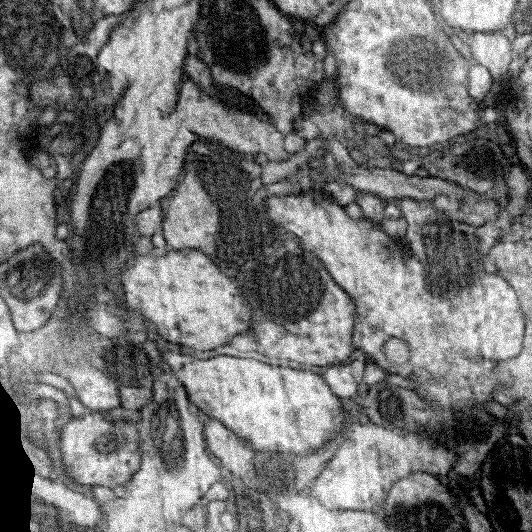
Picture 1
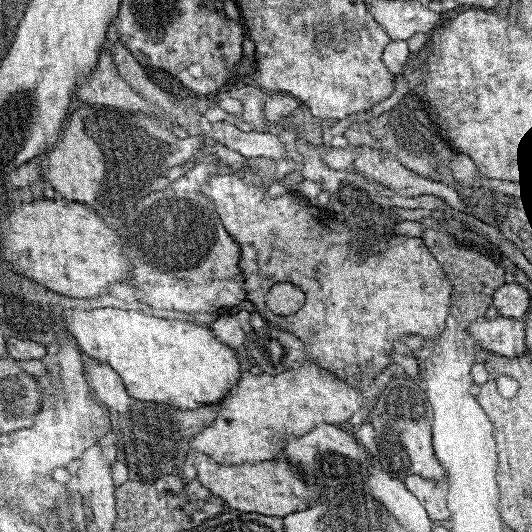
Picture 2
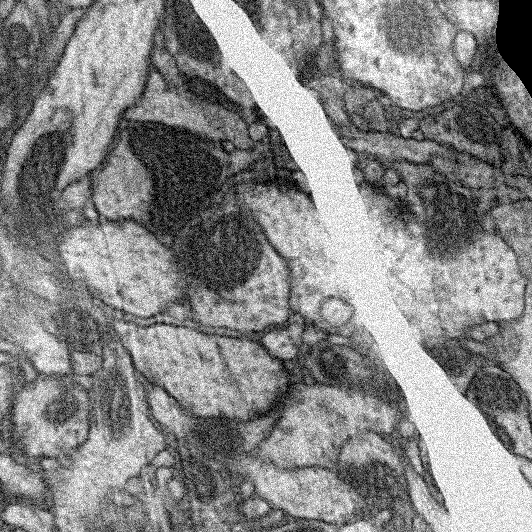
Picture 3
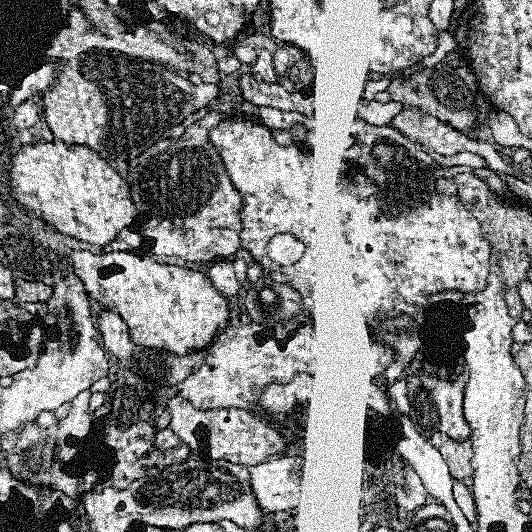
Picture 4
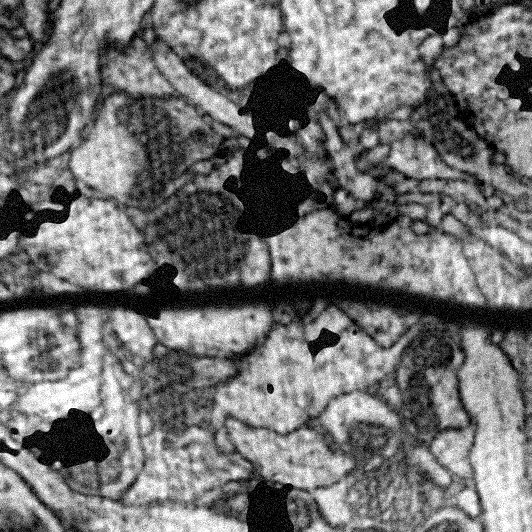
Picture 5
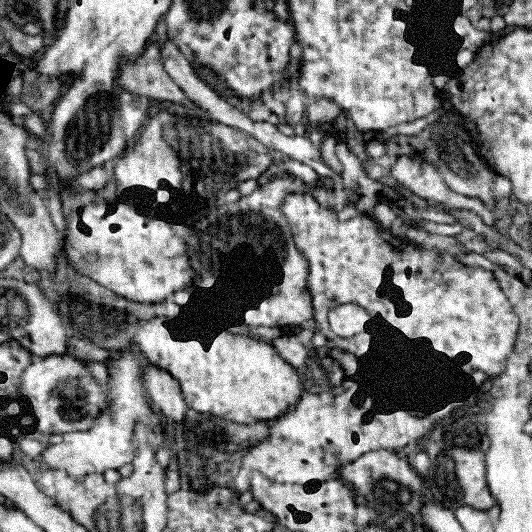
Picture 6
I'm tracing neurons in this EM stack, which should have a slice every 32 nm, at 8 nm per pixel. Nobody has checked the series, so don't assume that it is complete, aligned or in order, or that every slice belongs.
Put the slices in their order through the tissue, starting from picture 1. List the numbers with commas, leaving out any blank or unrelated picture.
1, 3, 4, 2, 6, 5

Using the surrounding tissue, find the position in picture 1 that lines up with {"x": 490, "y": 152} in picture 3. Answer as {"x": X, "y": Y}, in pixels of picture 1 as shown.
{"x": 496, "y": 190}

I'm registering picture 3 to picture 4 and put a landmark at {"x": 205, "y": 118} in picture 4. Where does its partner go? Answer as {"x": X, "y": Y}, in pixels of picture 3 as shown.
{"x": 240, "y": 184}

